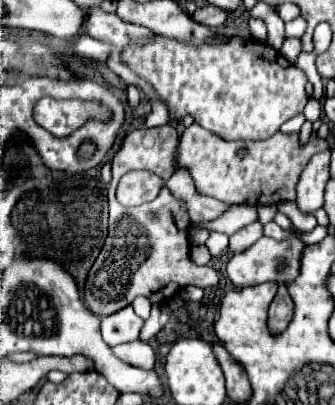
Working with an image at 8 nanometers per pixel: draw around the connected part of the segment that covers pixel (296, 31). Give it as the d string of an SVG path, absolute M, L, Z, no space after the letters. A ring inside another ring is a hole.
M302 16L299 21L291 20L285 23L286 37L302 37L306 31L307 23Z

